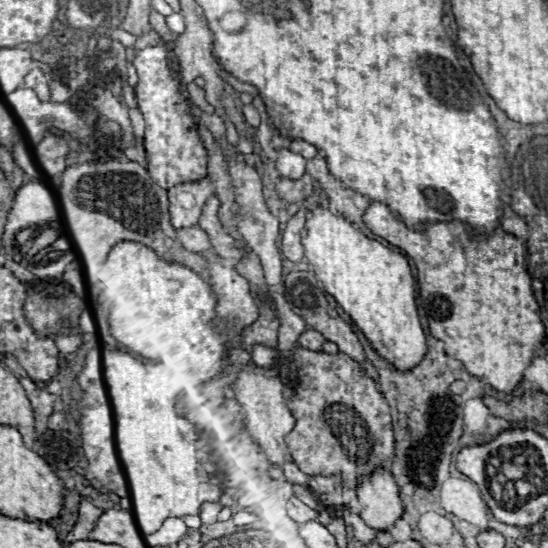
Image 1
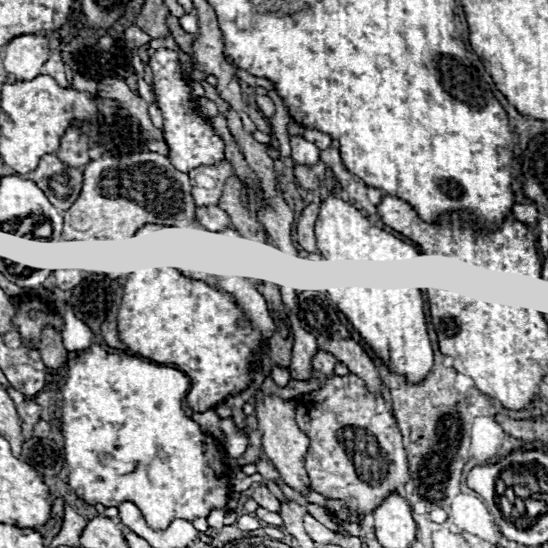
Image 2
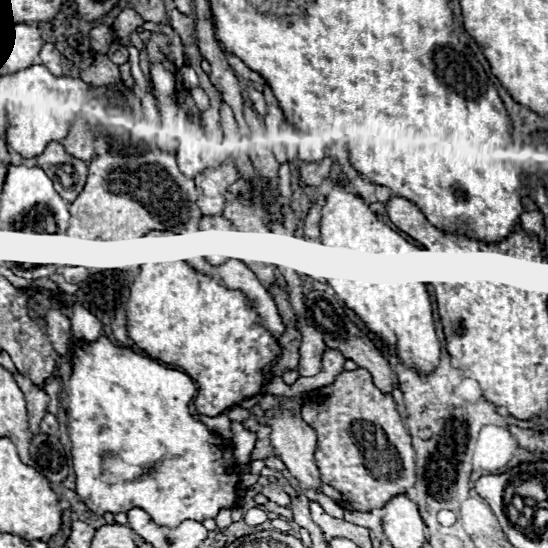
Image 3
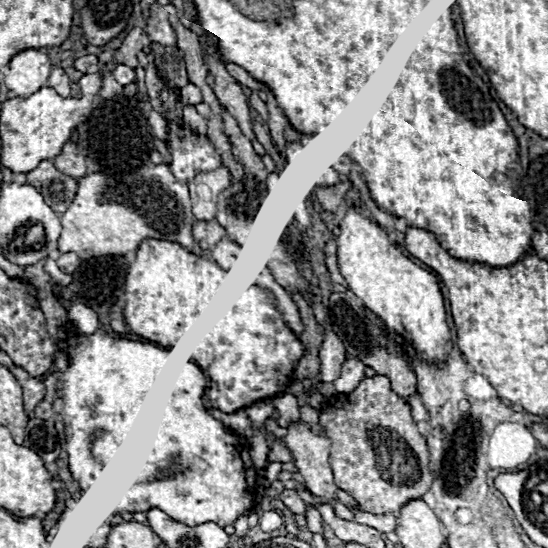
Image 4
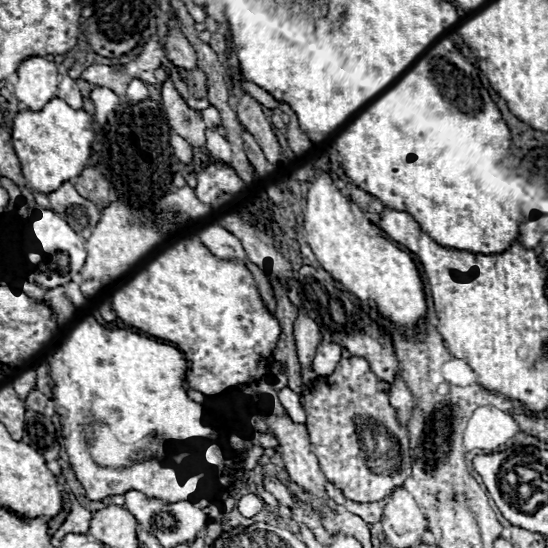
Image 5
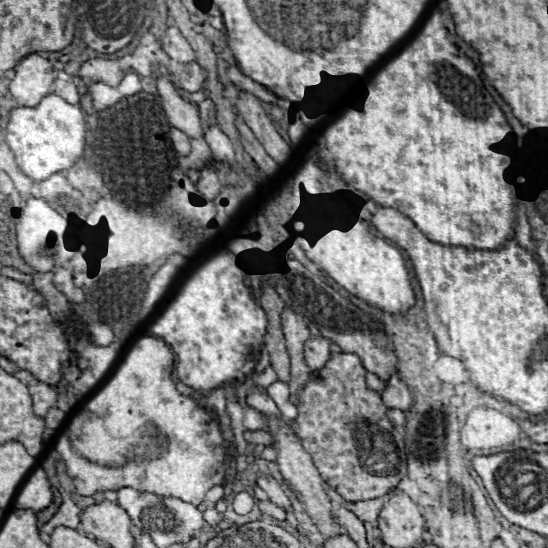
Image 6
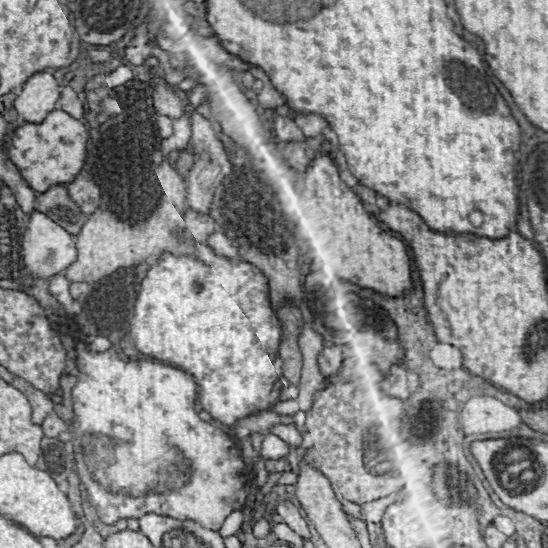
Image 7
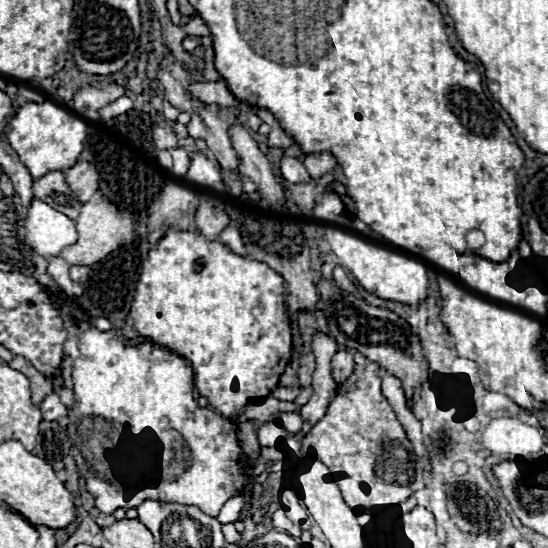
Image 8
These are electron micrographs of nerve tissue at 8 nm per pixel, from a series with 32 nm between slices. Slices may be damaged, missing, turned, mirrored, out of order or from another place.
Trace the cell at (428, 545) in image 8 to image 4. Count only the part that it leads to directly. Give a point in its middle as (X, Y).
(420, 533)

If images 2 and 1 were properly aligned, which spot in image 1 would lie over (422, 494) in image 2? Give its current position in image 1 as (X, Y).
(411, 475)

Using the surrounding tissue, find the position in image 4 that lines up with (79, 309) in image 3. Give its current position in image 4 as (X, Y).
(74, 300)

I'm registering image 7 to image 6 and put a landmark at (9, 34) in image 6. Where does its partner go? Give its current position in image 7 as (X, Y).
(15, 50)

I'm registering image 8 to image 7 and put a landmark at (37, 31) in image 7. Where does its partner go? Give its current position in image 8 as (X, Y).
(24, 37)

